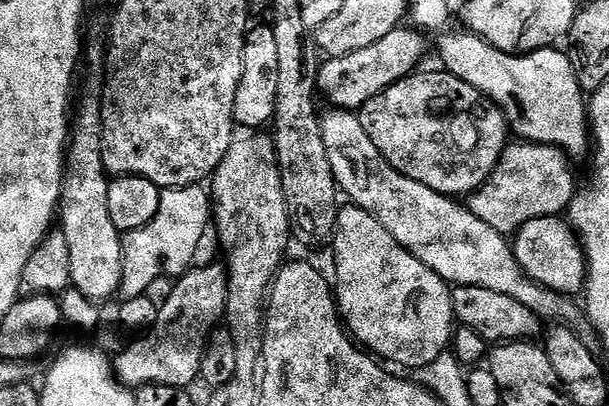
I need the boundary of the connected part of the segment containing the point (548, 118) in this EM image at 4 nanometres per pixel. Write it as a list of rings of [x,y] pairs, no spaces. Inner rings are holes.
[[[467,30],[448,32],[440,40],[440,60],[443,67],[451,74],[462,78],[474,90],[494,101],[507,120],[513,137],[530,144],[549,144],[567,152],[569,157],[589,155],[590,152],[590,108],[586,103],[585,93],[580,91],[578,78],[574,78],[574,66],[567,51],[559,47],[543,48],[537,52],[526,52],[511,56],[508,52],[490,46],[480,36]]]

